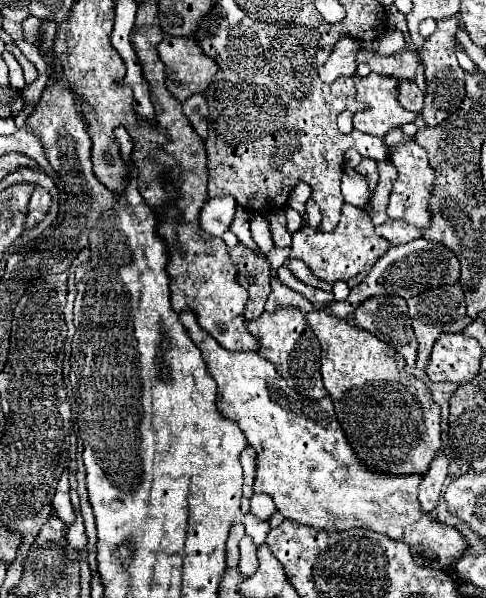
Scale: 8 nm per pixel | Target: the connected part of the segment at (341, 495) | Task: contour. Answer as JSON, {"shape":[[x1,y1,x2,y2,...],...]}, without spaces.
{"shape":[[183,311,179,313,179,317,193,343,201,349,201,355,209,367,211,377,217,381,219,413,241,427,249,447,253,447,257,453,253,491,271,495,273,503,277,505,283,517,321,531,343,531,353,527,365,527,383,533,391,539,405,541,411,547,413,559,419,565,433,569,441,569,445,567,445,563,453,563,465,553,467,543,457,529,437,523,435,519,431,519,431,515,421,515,417,503,417,487,421,483,419,475,405,475,405,477,385,475,361,465,361,461,353,455,353,449,349,447,337,423,333,401,329,395,321,401,301,399,301,395,297,395,287,385,287,381,275,371,273,363,259,357,257,353,239,353,223,349,207,331,199,327,193,311]]}

